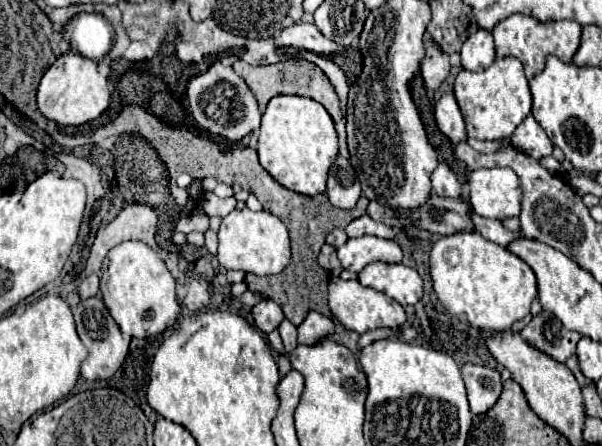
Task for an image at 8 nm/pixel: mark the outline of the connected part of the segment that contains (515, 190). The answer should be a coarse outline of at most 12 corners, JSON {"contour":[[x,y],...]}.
{"contour":[[511,168],[469,176],[475,214],[503,220],[521,212]]}

